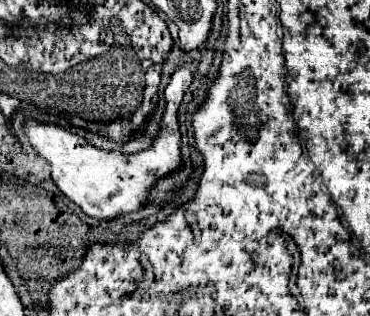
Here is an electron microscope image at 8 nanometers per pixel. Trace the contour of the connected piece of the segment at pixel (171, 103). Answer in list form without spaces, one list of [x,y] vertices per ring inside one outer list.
[[[184,67],[176,69],[172,75],[170,75],[170,83],[166,85],[164,89],[164,97],[166,97],[166,109],[164,109],[164,115],[162,115],[162,123],[160,123],[160,129],[158,129],[158,135],[152,139],[150,147],[144,149],[144,151],[138,151],[138,153],[132,153],[132,155],[124,155],[124,153],[118,153],[118,151],[104,151],[104,149],[98,149],[94,147],[92,143],[88,143],[84,137],[68,131],[66,127],[58,125],[58,123],[50,123],[50,121],[38,121],[34,117],[28,117],[24,119],[22,123],[22,131],[24,135],[30,139],[30,145],[34,147],[34,151],[48,161],[50,169],[52,169],[52,181],[58,185],[58,189],[70,199],[74,201],[76,205],[82,207],[82,211],[90,217],[96,217],[96,219],[114,219],[118,217],[120,213],[132,213],[132,211],[138,211],[142,207],[142,203],[146,201],[148,197],[148,191],[150,187],[156,183],[158,177],[170,173],[170,171],[176,171],[180,167],[180,131],[178,131],[178,107],[180,107],[180,101],[182,101],[182,95],[184,91],[188,89],[188,85],[192,83],[192,73]]]

